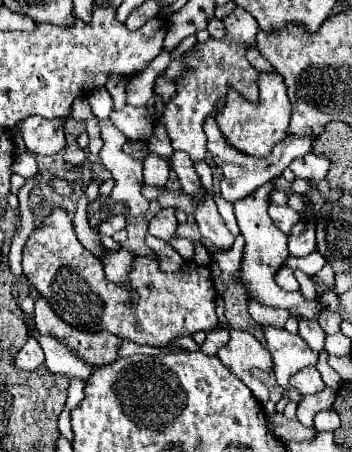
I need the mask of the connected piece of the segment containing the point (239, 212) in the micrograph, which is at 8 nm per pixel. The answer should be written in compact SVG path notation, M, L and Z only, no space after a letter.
M269 181L265 185L259 187L259 191L253 191L251 195L247 195L245 199L235 203L235 217L241 229L241 235L245 237L245 253L243 253L243 263L241 263L241 283L245 287L245 293L253 299L257 299L263 305L271 305L271 307L281 307L281 309L299 309L299 313L303 315L303 319L317 319L319 317L319 305L315 301L307 301L303 299L303 295L297 293L285 293L283 289L279 289L279 285L275 283L275 273L277 269L283 265L283 261L287 259L289 251L287 251L287 235L283 235L273 223L271 217L267 213L267 207L271 205L271 193L275 191L275 185Z

